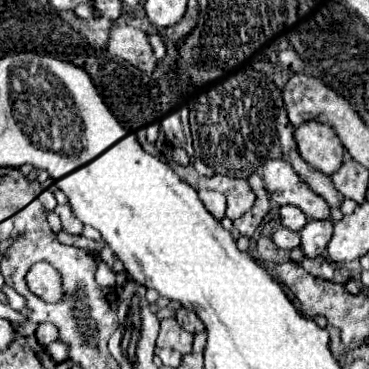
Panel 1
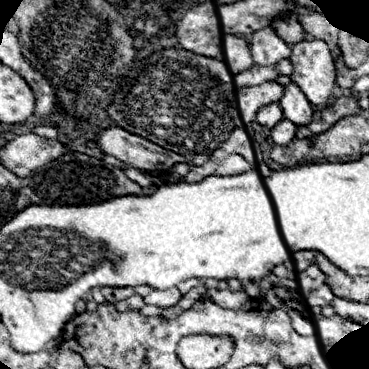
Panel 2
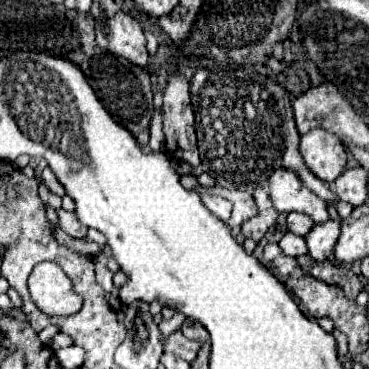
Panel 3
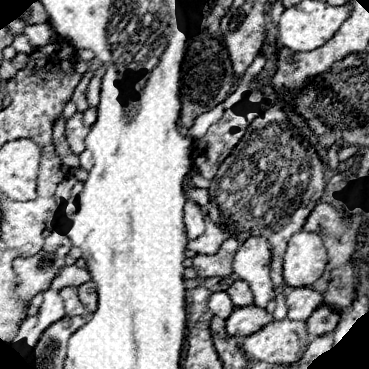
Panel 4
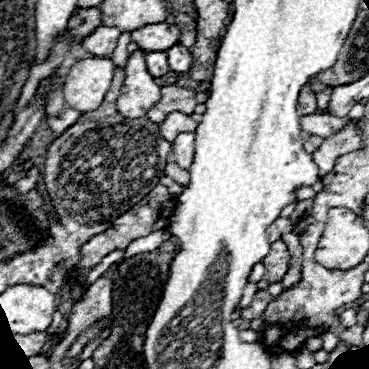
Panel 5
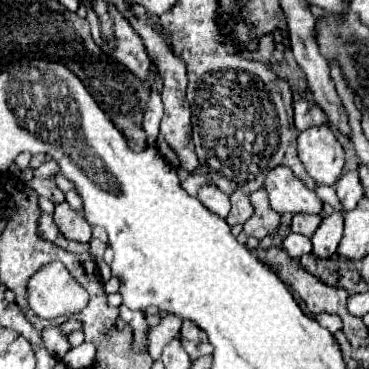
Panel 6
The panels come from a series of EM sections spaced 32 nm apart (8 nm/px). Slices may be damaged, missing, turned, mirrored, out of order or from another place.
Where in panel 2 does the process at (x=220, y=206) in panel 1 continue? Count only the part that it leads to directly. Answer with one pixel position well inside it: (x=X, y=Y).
(x=233, y=165)

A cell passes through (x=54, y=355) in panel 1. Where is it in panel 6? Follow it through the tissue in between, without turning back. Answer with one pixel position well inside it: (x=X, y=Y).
(x=81, y=358)

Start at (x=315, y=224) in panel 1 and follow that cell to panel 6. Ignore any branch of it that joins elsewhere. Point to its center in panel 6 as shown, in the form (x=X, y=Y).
(x=326, y=241)

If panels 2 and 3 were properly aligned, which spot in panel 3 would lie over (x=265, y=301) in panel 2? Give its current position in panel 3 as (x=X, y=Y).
(x=124, y=311)

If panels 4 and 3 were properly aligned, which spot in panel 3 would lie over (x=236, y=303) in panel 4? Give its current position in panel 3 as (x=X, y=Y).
(x=304, y=233)

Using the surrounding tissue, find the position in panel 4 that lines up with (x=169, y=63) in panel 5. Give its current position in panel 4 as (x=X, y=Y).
(x=229, y=298)

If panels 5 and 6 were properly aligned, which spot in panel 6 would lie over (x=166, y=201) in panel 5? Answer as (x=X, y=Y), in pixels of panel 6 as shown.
(x=180, y=160)

